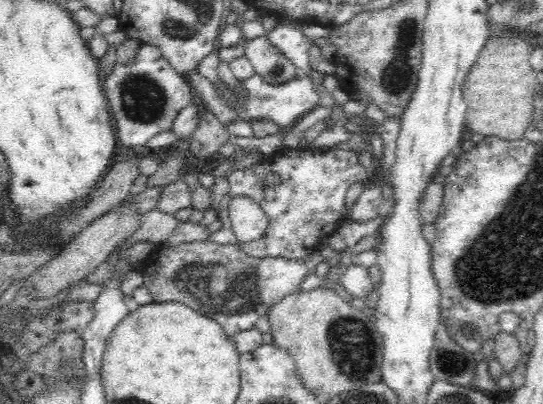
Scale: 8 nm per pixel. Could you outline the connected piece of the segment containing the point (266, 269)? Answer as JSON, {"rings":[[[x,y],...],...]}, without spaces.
{"rings":[[[193,241],[172,246],[160,243],[143,261],[139,271],[150,290],[153,301],[177,301],[193,311],[217,321],[229,335],[254,328],[269,307],[282,297],[299,289],[307,273],[315,271],[323,260],[319,251],[304,261],[283,257],[250,257],[235,245],[220,245],[213,241]]]}

